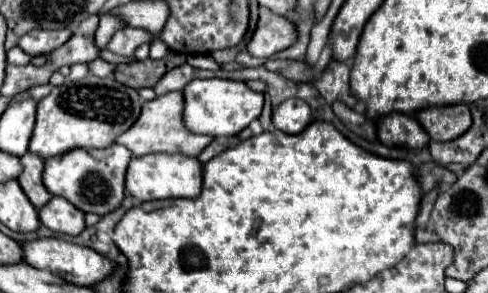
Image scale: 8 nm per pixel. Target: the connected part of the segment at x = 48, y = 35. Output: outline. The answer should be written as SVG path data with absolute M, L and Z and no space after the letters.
M63 28L63 30L31 30L29 34L25 34L19 40L19 46L31 56L49 54L57 46L65 44L69 40L69 36L71 36L69 28Z

